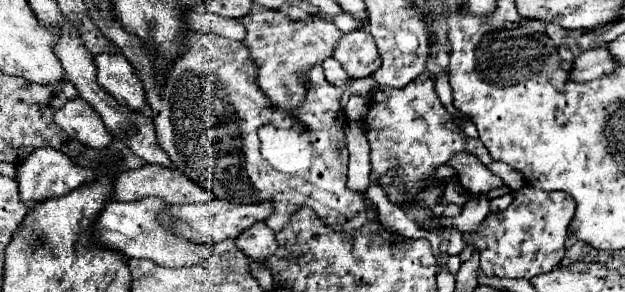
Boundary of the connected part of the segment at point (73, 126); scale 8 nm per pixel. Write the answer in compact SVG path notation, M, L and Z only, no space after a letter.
M82 98L68 100L54 116L54 122L78 142L104 150L112 144L112 134L106 130L100 114Z

